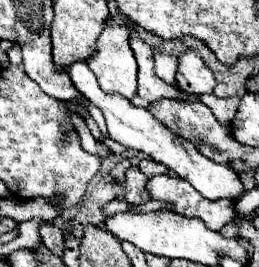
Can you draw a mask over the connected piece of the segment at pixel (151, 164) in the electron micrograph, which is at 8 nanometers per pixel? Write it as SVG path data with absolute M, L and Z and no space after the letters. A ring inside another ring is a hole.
M144 159L144 161L140 161L140 165L138 165L138 169L146 175L146 177L156 177L156 175L168 175L168 167L166 165L160 165L160 163L156 163L156 161L152 161L152 159Z

